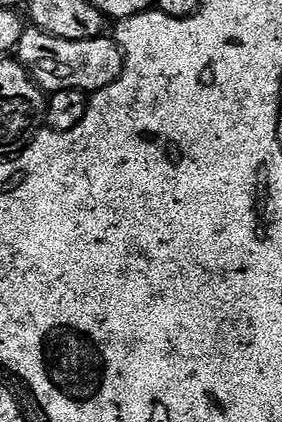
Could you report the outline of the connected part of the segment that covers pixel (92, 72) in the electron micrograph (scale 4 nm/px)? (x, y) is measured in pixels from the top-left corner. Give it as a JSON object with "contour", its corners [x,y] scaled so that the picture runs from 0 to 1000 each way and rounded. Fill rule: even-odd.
{"contour":[[[113,62],[78,81],[64,107],[64,140],[160,220],[252,209],[316,223],[358,218],[365,209],[401,199],[440,164],[440,126],[426,107],[408,92],[369,92],[238,95]]]}

